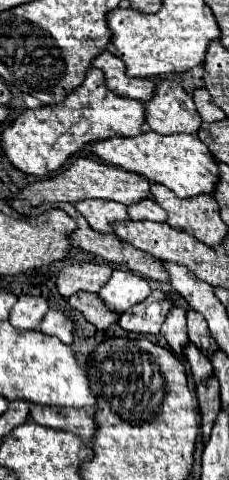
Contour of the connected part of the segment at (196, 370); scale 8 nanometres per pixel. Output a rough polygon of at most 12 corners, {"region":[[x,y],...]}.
{"region":[[195,345],[183,347],[195,383],[213,373],[209,357]]}

